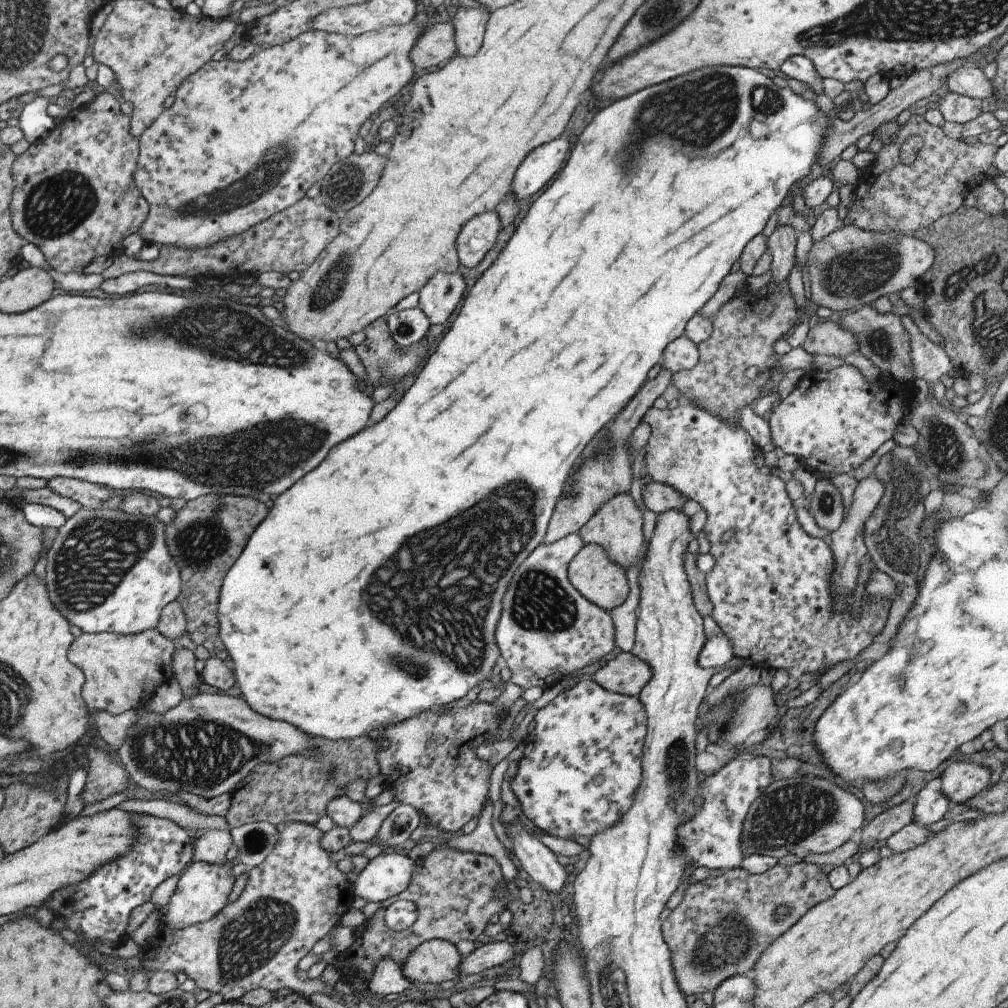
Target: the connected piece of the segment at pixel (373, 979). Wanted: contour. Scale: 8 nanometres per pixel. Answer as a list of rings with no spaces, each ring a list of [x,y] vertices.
[[[383,956],[373,968],[367,988],[373,995],[389,998],[392,993],[405,994],[411,985],[403,978],[399,966],[389,956]]]

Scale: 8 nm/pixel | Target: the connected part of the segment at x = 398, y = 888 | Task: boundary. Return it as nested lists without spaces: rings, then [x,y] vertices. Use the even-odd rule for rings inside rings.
[[[387,850],[368,860],[366,866],[351,884],[352,896],[361,897],[367,902],[389,902],[394,898],[399,898],[399,894],[407,888],[415,862],[407,855],[396,853],[395,850]]]

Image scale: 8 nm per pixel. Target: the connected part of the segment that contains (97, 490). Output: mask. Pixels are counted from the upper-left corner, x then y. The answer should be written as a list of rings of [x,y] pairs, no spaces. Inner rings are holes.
[[[53,477],[46,482],[46,487],[88,509],[98,509],[109,498],[106,486],[79,479]]]

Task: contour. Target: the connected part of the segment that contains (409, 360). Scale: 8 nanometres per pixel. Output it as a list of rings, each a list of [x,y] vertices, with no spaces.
[[[384,317],[376,318],[373,322],[370,322],[364,328],[364,334],[364,340],[353,348],[355,349],[361,364],[364,366],[368,381],[371,382],[373,388],[375,385],[386,383],[387,381],[391,381],[394,384],[401,378],[401,376],[403,378],[405,375],[409,374],[409,372],[418,365],[425,354],[425,350],[430,345],[422,344],[421,340],[414,345],[404,347],[404,350],[401,347],[397,350],[397,348],[395,348],[397,345],[389,335]]]

